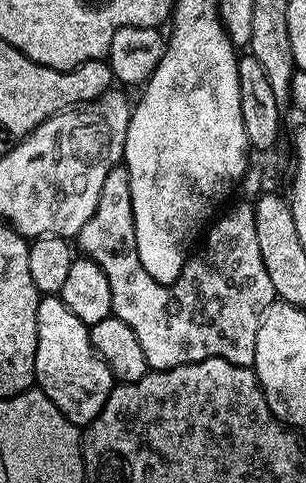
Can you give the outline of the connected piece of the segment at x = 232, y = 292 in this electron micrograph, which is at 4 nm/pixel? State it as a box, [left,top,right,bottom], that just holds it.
[78,167,277,372]

